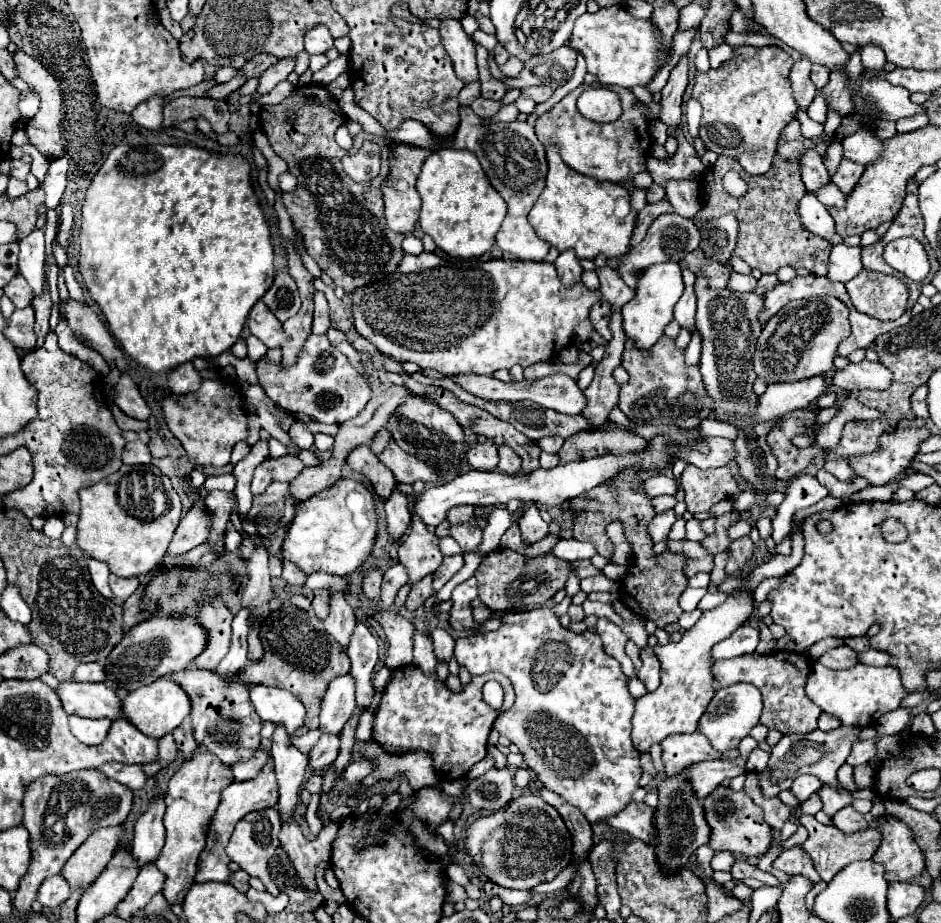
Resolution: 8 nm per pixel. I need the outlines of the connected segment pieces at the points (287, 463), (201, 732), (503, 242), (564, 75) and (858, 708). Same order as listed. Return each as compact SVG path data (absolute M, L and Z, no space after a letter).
M286 454L282 458L268 458L256 470L252 478L252 494L262 494L272 482L290 482L298 472L302 472L304 464L298 456Z
M196 668L174 672L170 678L174 682L180 682L180 686L184 686L186 694L192 698L190 716L198 746L204 746L228 766L252 758L252 754L260 748L262 720L248 698L248 684L238 680L226 680L220 678L220 674L216 672L196 670Z
M462 106L460 110L464 112L462 122L456 136L450 140L450 148L464 146L470 152L474 152L490 184L508 204L506 220L502 222L502 228L496 234L496 246L502 252L516 256L518 260L544 260L550 246L542 238L538 238L538 234L532 230L528 222L528 212L544 190L544 180L548 170L542 142L536 138L534 128L528 122L514 120L514 122L494 122L490 126L482 126L480 118L476 114L470 114L472 110L468 106Z
M560 46L550 54L540 56L536 64L526 64L518 78L506 78L506 86L510 88L526 88L526 86L564 86L574 72L576 52L570 46Z
M820 662L812 664L812 672L806 682L806 694L826 714L832 714L834 718L838 718L842 726L876 724L876 720L882 714L896 710L902 704L902 700L908 696L900 680L900 672L894 666L876 668L876 666L856 664L850 670L828 670L820 666Z

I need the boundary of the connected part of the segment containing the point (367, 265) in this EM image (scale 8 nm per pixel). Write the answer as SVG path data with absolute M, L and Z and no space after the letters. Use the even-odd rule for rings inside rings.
M298 86L284 102L276 106L264 106L260 110L260 126L264 134L268 136L274 152L288 162L290 174L296 176L298 186L294 192L284 194L284 206L294 222L296 232L302 236L304 246L308 254L318 262L318 266L334 280L336 286L342 286L346 294L350 296L352 290L358 290L360 286L368 286L368 282L378 282L380 278L386 278L400 266L404 252L402 252L402 234L396 234L386 228L384 218L384 200L382 200L382 182L390 174L388 166L388 152L382 152L382 168L380 174L368 182L354 182L342 168L342 156L348 152L342 150L334 142L334 132L344 122L344 112L340 110L338 102L332 98L332 94L322 86Z

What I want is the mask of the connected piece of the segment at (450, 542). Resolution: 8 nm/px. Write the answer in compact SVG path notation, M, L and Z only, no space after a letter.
M442 538L440 540L440 550L444 556L452 556L452 554L462 554L462 548L458 546L458 542L454 538Z

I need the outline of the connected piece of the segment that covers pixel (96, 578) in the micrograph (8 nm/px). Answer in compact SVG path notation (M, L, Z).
M88 558L88 570L92 576L92 582L96 586L96 590L104 596L104 598L112 598L112 590L108 586L108 576L110 576L110 566L106 562L100 562L96 558Z

